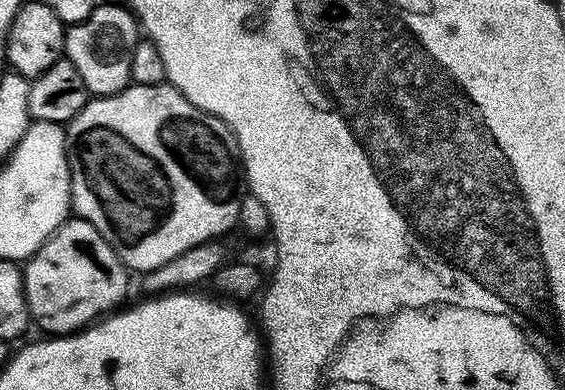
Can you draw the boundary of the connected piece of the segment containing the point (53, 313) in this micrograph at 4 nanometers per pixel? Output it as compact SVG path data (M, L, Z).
M67 218L22 268L22 285L31 321L46 331L43 333L55 336L80 332L115 311L123 303L130 279L131 273L104 234L92 222L77 218Z

